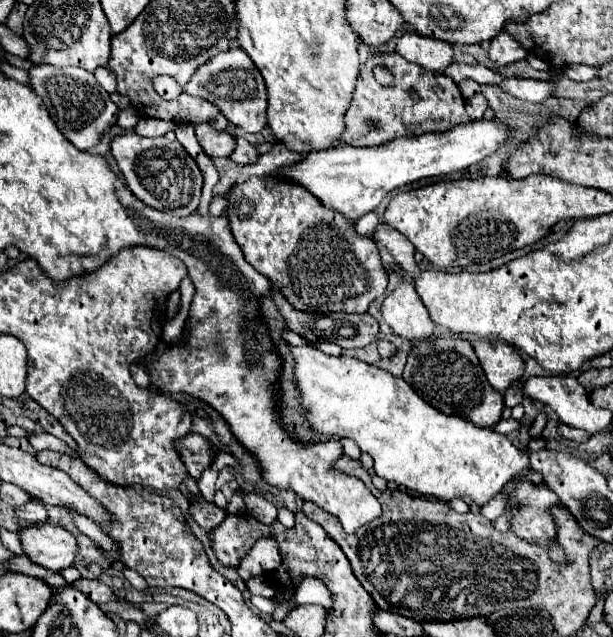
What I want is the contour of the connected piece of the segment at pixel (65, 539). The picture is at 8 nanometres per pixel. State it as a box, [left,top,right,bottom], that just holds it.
[19,524,77,570]

